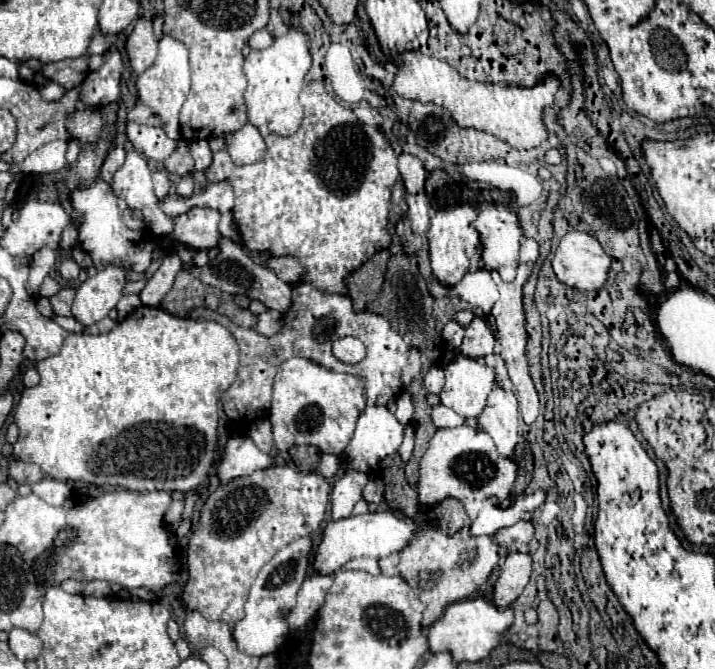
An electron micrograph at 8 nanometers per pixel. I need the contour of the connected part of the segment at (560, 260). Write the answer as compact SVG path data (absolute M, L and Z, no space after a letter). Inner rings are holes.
M568 232L560 240L558 250L554 254L554 260L552 260L552 268L556 272L556 278L560 282L564 282L566 286L576 288L576 290L600 290L600 288L604 288L604 284L608 280L610 266L612 266L612 258L606 254L606 250L600 246L600 242L586 232Z

